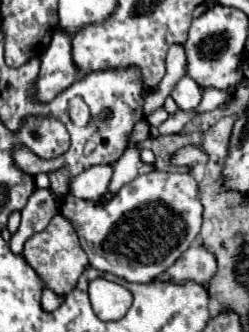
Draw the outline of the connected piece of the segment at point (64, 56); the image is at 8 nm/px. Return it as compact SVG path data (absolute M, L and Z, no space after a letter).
M58 28L40 62L42 68L36 80L38 100L50 102L56 94L66 90L80 76L80 70L78 66L74 66L72 60L72 34Z

